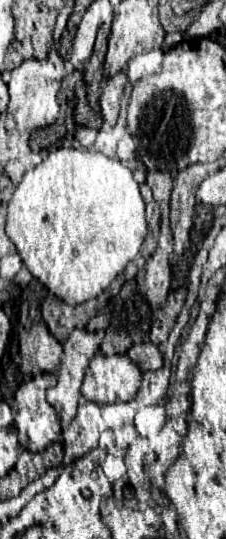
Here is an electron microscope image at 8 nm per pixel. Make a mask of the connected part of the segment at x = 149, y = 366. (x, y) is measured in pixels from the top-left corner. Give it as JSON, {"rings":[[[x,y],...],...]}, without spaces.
{"rings":[[[148,342],[148,344],[136,344],[128,350],[128,358],[138,364],[138,368],[142,372],[152,372],[152,370],[160,370],[162,368],[162,354],[160,350]]]}

